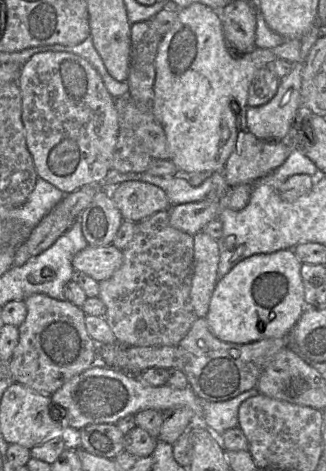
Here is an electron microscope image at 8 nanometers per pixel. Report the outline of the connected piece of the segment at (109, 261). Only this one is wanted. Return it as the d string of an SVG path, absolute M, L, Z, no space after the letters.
M114 245L87 247L75 254L72 265L75 272L82 272L97 282L108 279L121 266L122 250Z

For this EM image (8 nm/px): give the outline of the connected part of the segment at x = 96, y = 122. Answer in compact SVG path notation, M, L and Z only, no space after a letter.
M43 52L33 55L18 78L22 102L22 123L26 145L39 178L65 194L84 185L99 184L112 169L113 152L119 132L115 99L107 91L97 70L84 58L69 52Z

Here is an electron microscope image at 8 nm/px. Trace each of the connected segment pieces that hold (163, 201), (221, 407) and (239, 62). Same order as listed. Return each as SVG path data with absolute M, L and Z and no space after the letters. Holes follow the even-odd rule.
M125 181L116 185L110 193L123 220L135 223L171 207L165 192L147 182Z
M253 388L226 401L202 401L203 425L210 427L212 432L220 438L227 429L238 426L238 412L242 402L257 394L259 394L258 390Z
M197 2L178 10L172 28L162 36L158 45L152 113L163 126L170 147L170 160L180 173L222 171L224 174L224 166L235 148L239 132L247 131L249 85L259 69L277 58L287 60L293 65L301 65L304 62L301 55L301 40L285 40L274 48L256 47L250 53L235 56L231 54L225 41L219 11ZM232 101L239 105L237 114L234 114L231 107Z

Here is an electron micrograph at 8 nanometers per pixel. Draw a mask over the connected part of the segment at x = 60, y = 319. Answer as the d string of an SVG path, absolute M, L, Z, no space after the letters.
M40 293L30 295L24 303L27 315L18 326L19 341L7 362L10 379L51 396L68 380L97 364L97 343L86 330L86 314L81 307Z

